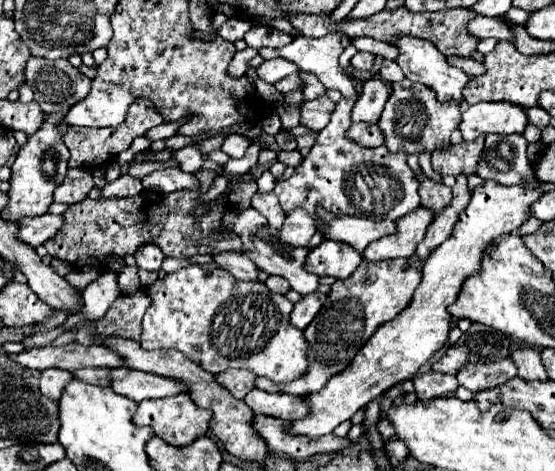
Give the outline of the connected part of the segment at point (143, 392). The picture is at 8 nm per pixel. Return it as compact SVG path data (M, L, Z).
M127 367L113 369L111 379L113 391L133 399L135 403L141 403L143 399L171 397L189 391L183 381L173 381L169 377L157 377L155 373L141 373Z

